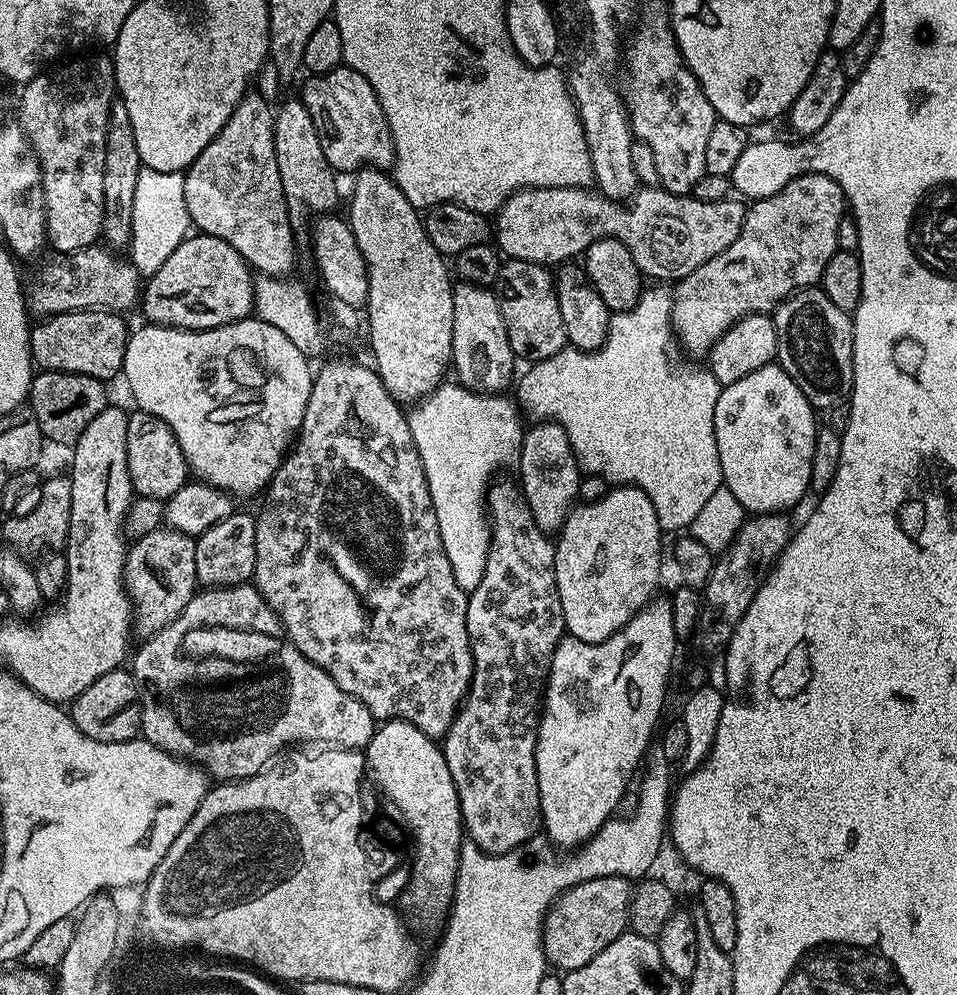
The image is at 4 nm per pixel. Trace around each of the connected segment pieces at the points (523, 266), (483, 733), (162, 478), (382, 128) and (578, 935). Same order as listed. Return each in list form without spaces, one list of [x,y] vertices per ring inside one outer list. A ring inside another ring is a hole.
[[[511,259],[501,263],[494,291],[500,302],[513,356],[521,361],[528,360],[524,362],[535,362],[550,358],[566,347],[568,335],[562,322],[562,310],[558,310],[556,281],[545,265]]]
[[[493,479],[488,485],[486,493],[486,508],[490,513],[490,546],[486,558],[486,571],[482,574],[482,582],[470,593],[468,598],[468,609],[466,610],[466,634],[470,638],[470,650],[472,651],[472,681],[468,692],[464,696],[464,702],[456,711],[454,722],[448,733],[442,737],[442,747],[446,766],[450,766],[450,778],[454,778],[454,786],[458,790],[458,802],[460,803],[460,816],[464,819],[464,830],[467,839],[476,844],[484,852],[490,854],[506,854],[515,848],[523,848],[525,844],[533,839],[535,832],[539,833],[542,828],[540,819],[540,791],[538,790],[538,770],[536,769],[536,732],[540,728],[540,717],[542,715],[542,697],[548,678],[548,667],[554,658],[554,650],[566,635],[564,626],[564,615],[562,614],[562,602],[558,598],[558,586],[554,574],[554,558],[556,549],[549,533],[542,531],[534,522],[534,514],[530,514],[530,506],[526,502],[523,492],[520,491],[519,483],[515,479],[500,480]]]
[[[133,411],[128,417],[126,426],[126,466],[130,470],[130,482],[136,496],[158,498],[167,502],[177,490],[189,483],[190,469],[178,446],[178,438],[162,422],[149,412]]]
[[[347,66],[307,78],[302,99],[306,110],[310,110],[310,118],[314,118],[326,162],[330,162],[333,170],[340,174],[356,174],[369,166],[391,169],[396,162],[394,138],[390,134],[386,114],[382,114],[378,94],[374,94],[374,86],[370,86],[362,74]]]
[[[603,876],[593,880],[582,880],[573,888],[567,888],[561,896],[557,896],[552,907],[544,916],[544,959],[552,964],[561,973],[567,974],[578,970],[578,966],[586,966],[594,954],[606,950],[614,938],[618,938],[624,932],[629,931],[630,917],[632,915],[632,894],[634,888],[626,876]]]

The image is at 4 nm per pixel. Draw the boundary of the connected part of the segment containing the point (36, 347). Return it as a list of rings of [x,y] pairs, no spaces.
[[[103,310],[63,312],[39,321],[28,334],[32,362],[37,369],[46,372],[86,374],[105,382],[119,377],[130,355],[128,328],[123,315]]]

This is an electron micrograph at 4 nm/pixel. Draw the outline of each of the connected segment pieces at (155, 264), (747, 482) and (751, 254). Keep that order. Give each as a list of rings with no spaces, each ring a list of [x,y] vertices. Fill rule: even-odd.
[[[141,167],[131,219],[131,242],[128,259],[142,278],[153,276],[191,231],[189,211],[186,210],[185,182],[181,172],[150,170]]]
[[[775,362],[762,366],[762,370],[754,370],[754,374],[746,374],[746,378],[738,378],[738,382],[721,387],[718,406],[714,406],[714,438],[718,442],[718,462],[722,470],[722,484],[730,490],[730,494],[734,494],[734,498],[738,498],[738,502],[742,502],[745,513],[784,514],[789,511],[787,508],[794,507],[804,495],[809,495],[812,487],[810,466],[814,466],[814,438],[818,431],[815,415],[817,416],[817,413],[811,402],[806,398],[806,394],[802,394],[802,390],[798,390],[794,378],[790,378],[790,374],[786,374],[786,370],[782,370]]]
[[[808,172],[794,178],[765,200],[757,200],[747,209],[741,233],[726,250],[703,262],[693,273],[682,277],[674,288],[672,331],[679,347],[687,355],[707,357],[714,342],[730,330],[736,321],[756,312],[771,313],[781,300],[794,292],[813,287],[826,270],[826,262],[838,250],[838,226],[846,219],[846,201],[842,186],[821,172]]]

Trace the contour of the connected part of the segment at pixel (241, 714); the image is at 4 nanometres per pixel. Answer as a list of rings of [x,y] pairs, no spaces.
[[[251,583],[234,584],[227,588],[204,588],[197,591],[196,595],[190,598],[190,602],[186,602],[186,610],[182,610],[182,614],[178,614],[178,618],[174,618],[170,626],[158,630],[158,634],[147,637],[141,644],[144,645],[137,650],[136,657],[134,657],[135,652],[131,657],[133,660],[130,671],[142,693],[144,709],[140,719],[140,731],[143,739],[166,750],[171,756],[179,756],[181,760],[191,760],[192,763],[200,765],[213,781],[235,782],[258,776],[277,759],[275,756],[287,744],[296,744],[299,740],[325,740],[323,743],[328,746],[364,750],[367,749],[372,735],[376,733],[378,722],[372,717],[370,710],[366,710],[361,700],[346,694],[346,690],[342,690],[342,686],[338,686],[338,682],[334,682],[334,678],[330,678],[326,670],[314,666],[310,658],[303,656],[288,641],[279,616],[272,611],[260,591]]]

